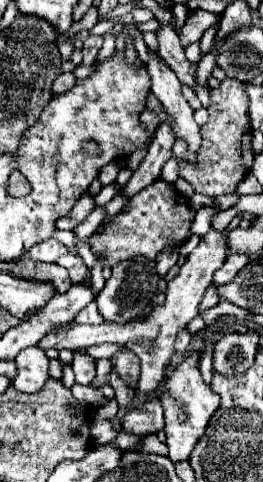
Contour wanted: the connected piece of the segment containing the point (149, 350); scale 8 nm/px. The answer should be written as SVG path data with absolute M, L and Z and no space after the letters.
M208 231L200 245L188 255L186 263L180 267L178 277L174 277L168 283L168 291L166 291L166 303L162 307L154 307L152 313L144 319L144 321L136 321L136 323L102 323L102 325L78 325L72 323L68 325L68 329L56 329L50 331L40 343L40 349L84 349L84 347L92 347L98 343L118 343L128 347L130 351L134 351L140 357L142 369L140 369L140 379L138 379L138 391L144 395L154 393L164 377L166 377L166 369L170 365L170 359L174 355L174 339L176 335L198 315L198 305L202 301L202 295L206 291L206 287L212 283L212 275L216 269L220 269L220 265L226 261L228 255L228 237L224 237L222 231Z

